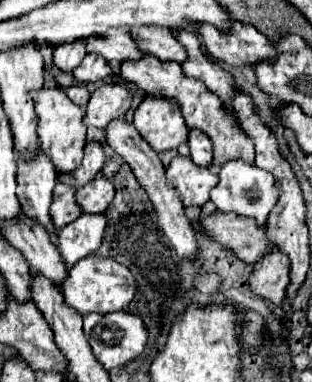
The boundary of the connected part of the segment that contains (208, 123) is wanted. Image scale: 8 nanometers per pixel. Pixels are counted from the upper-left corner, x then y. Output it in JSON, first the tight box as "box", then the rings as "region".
{"box":[120,56,254,166],"region":[[[144,56],[138,62],[122,64],[120,66],[120,76],[126,78],[128,82],[136,84],[138,88],[142,88],[146,94],[150,94],[154,98],[172,98],[180,106],[180,112],[186,120],[186,126],[202,130],[214,142],[214,166],[222,166],[228,160],[236,160],[236,158],[254,162],[254,146],[252,144],[248,146],[250,138],[240,128],[238,120],[228,114],[222,100],[214,92],[210,92],[202,82],[198,82],[194,78],[188,78],[182,72],[182,66],[178,62],[162,62],[154,56]]]}

